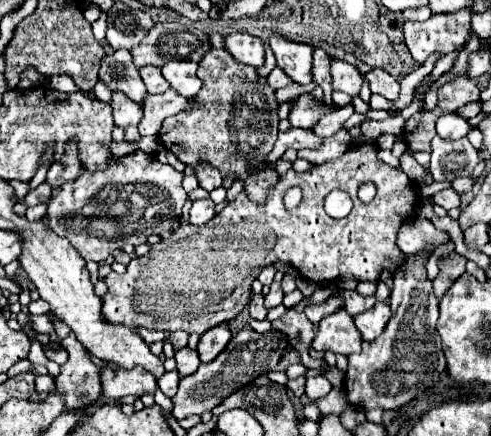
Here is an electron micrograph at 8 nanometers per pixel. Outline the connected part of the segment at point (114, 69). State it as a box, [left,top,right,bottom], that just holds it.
[99,50,149,106]

